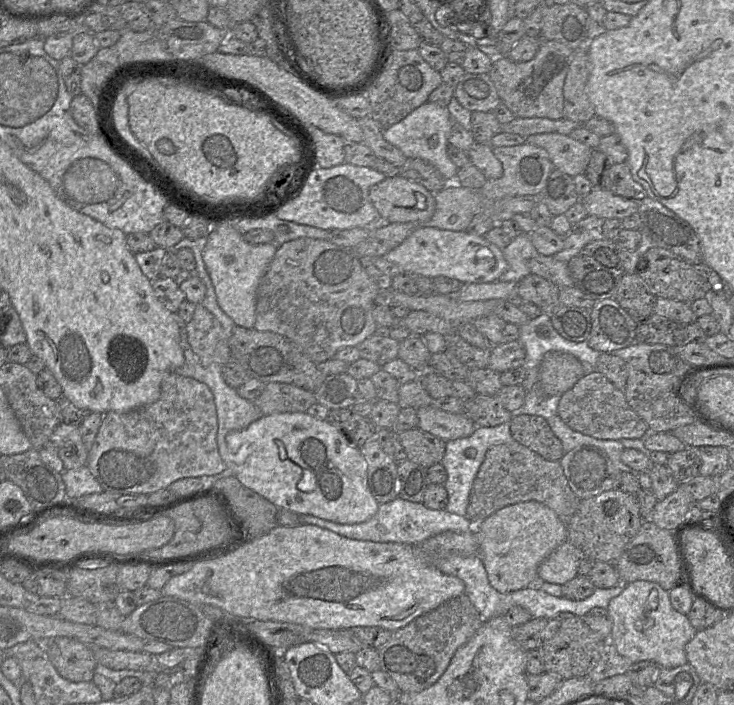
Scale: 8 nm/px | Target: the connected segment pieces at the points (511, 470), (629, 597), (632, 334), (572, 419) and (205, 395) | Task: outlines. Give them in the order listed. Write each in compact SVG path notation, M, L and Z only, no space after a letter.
M516 441L490 447L474 479L466 517L476 525L503 507L527 501L546 505L565 524L580 503L559 461L549 461Z
M648 581L624 584L622 592L609 602L607 610L612 620L609 642L632 663L652 662L659 668L675 668L688 663L685 647L697 629L687 615L674 609L669 591L659 584Z
M615 298L595 301L588 344L598 352L613 353L636 342L637 321Z
M597 370L587 372L561 395L558 416L574 431L602 440L644 439L650 433L646 422L631 408L624 390L618 389Z
M172 372L163 378L157 401L128 412L103 414L87 466L104 492L149 495L182 478L221 473L225 464L218 452L217 429L209 387Z

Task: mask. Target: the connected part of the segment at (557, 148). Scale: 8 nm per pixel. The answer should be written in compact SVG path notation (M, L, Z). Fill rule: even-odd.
M541 133L526 138L526 143L545 149L554 169L575 177L585 174L593 148L560 133Z

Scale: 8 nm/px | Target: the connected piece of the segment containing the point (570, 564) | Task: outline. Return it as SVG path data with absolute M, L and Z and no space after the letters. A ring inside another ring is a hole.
M566 540L540 564L538 580L563 585L578 575L580 560L579 550Z

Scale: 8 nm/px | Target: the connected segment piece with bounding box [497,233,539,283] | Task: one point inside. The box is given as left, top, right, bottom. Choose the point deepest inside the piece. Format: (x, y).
(520, 250)

